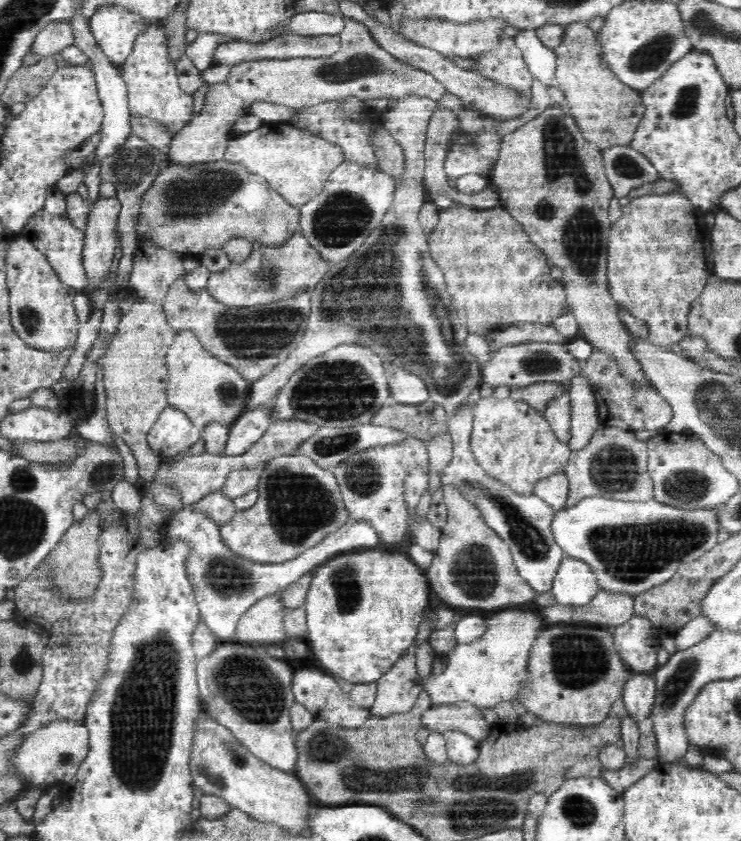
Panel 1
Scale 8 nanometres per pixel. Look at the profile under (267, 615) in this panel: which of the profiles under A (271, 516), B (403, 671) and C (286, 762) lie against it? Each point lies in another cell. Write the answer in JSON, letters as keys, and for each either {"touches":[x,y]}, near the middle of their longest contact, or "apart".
{"A":"apart","B":"apart","C":{"touches":[249,644]}}

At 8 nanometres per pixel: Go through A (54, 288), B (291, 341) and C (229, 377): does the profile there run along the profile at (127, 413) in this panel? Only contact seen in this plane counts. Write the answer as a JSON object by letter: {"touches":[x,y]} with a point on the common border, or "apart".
{"A":"apart","B":{"touches":[167,320]},"C":{"touches":[167,370]}}

